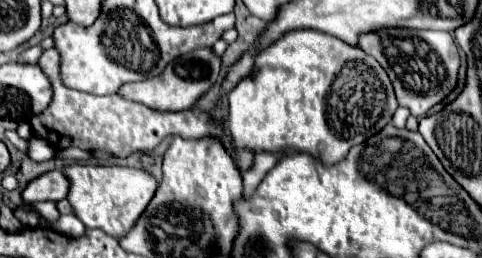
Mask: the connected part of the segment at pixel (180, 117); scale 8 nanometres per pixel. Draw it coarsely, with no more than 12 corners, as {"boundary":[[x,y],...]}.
{"boundary":[[44,51],[54,97],[30,121],[54,149],[150,153],[172,135],[240,151],[208,111],[156,111],[122,95],[64,87],[60,51]]}

